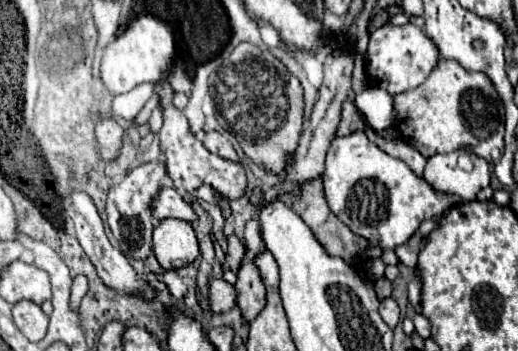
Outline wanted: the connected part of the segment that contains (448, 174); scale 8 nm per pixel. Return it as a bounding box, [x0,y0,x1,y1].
[424,149,490,203]

